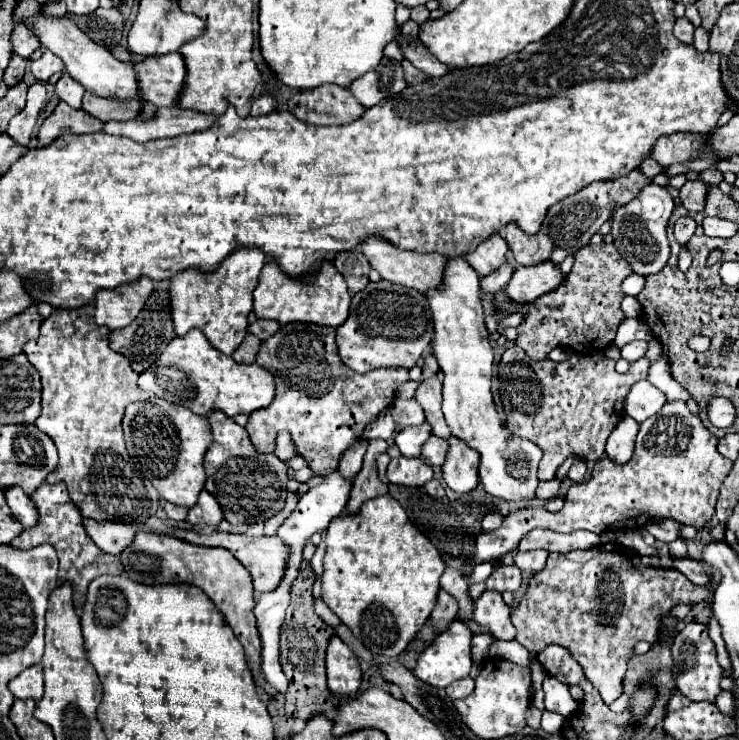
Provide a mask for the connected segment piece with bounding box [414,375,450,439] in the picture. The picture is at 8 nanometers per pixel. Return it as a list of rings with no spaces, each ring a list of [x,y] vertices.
[[[436,375],[432,379],[422,379],[414,399],[424,407],[426,421],[434,429],[434,435],[448,439],[450,429],[442,412],[442,381]]]

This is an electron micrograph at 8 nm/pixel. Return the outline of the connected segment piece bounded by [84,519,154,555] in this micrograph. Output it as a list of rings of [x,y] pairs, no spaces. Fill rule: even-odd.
[[[84,519],[84,527],[104,553],[114,555],[120,555],[120,551],[124,551],[132,543],[136,531],[154,531],[145,524],[96,523],[94,519]]]

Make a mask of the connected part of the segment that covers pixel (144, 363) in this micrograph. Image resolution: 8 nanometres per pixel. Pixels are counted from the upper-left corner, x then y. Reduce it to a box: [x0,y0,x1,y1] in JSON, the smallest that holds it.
[110,289,174,373]

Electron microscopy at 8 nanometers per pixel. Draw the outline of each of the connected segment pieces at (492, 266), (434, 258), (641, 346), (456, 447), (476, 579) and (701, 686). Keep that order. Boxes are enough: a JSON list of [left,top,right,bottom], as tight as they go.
[[464,233,508,277],[360,239,448,293],[622,341,648,363],[442,437,480,495],[468,557,502,583],[672,621,722,701]]

